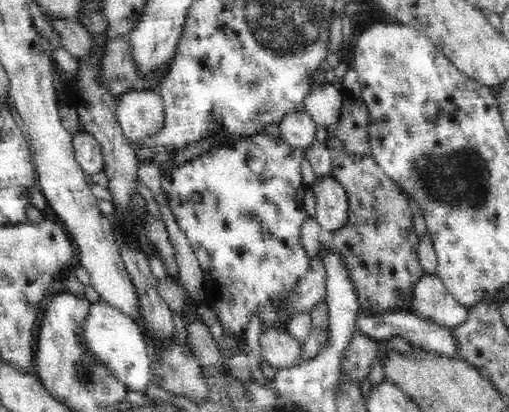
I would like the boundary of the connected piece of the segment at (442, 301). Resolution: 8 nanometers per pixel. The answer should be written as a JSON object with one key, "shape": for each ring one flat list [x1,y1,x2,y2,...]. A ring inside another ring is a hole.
{"shape":[[424,272,413,288,413,295,415,300,410,300,410,296,401,296,401,303,407,305,406,312,413,312,452,329,465,324,469,318,469,307,459,304,447,292,436,272]]}

